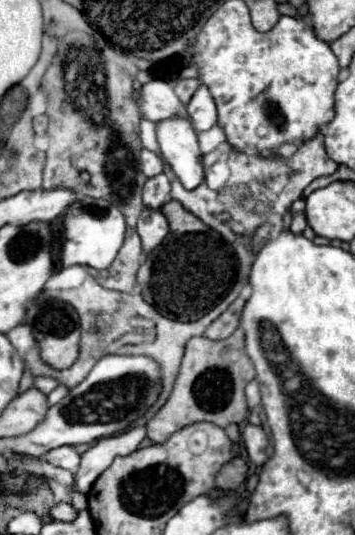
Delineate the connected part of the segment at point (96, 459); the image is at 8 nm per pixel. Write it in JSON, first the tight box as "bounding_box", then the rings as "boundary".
{"bounding_box":[75,426,147,494],"boundary":[[[137,426],[137,428],[131,428],[123,434],[107,436],[107,438],[97,440],[81,456],[81,466],[75,474],[75,488],[87,494],[89,488],[95,484],[97,476],[101,476],[101,472],[105,472],[111,466],[113,458],[127,456],[127,454],[135,452],[145,436],[147,436],[147,428]]]}

